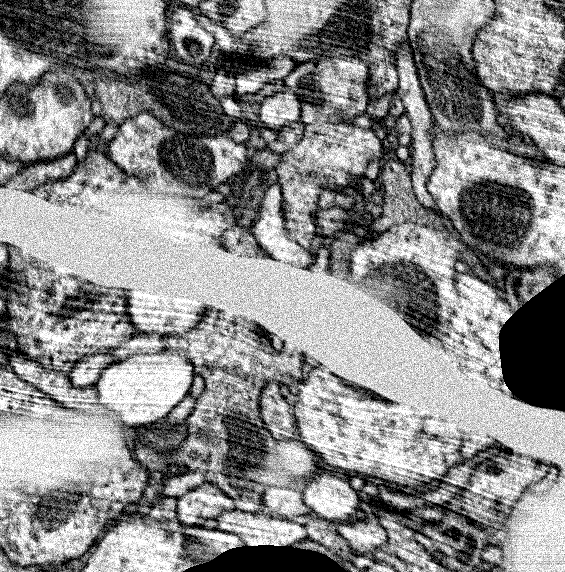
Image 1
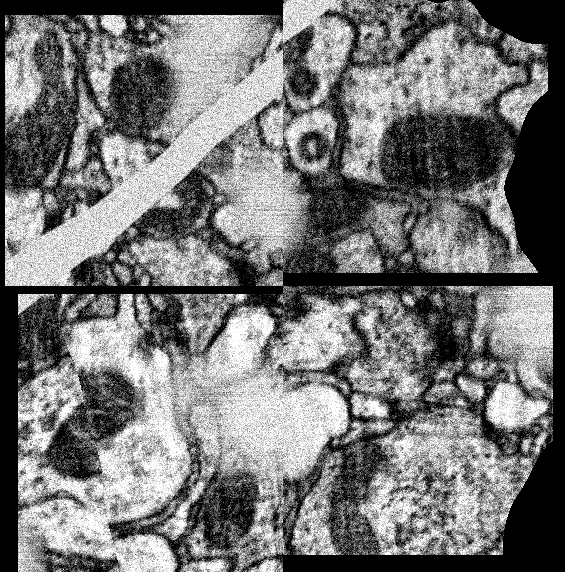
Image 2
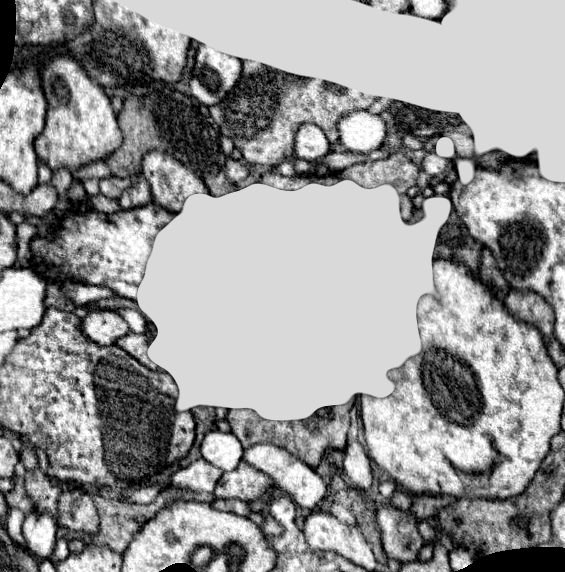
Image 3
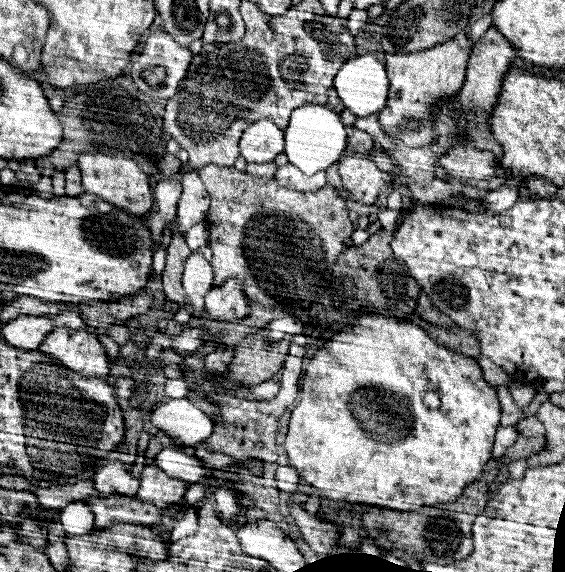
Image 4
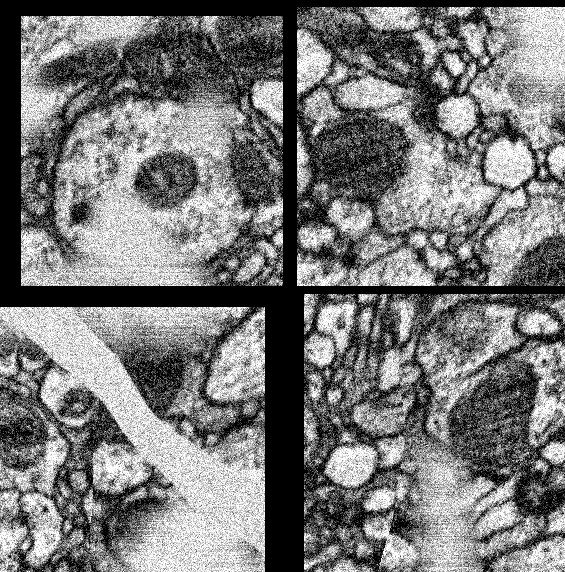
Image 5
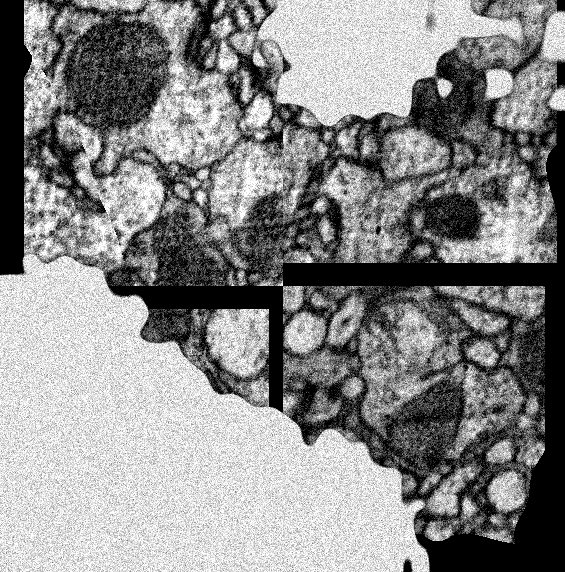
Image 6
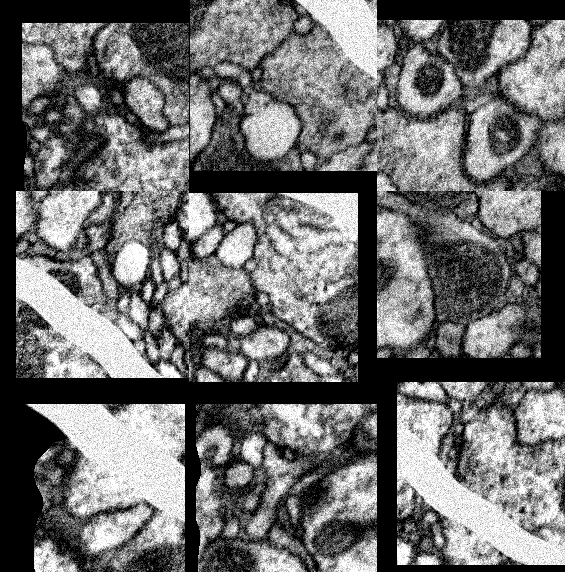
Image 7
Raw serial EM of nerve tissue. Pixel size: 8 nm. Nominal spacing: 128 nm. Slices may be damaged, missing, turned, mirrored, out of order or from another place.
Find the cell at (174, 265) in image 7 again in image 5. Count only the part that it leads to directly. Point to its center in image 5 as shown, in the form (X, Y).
(497, 42)

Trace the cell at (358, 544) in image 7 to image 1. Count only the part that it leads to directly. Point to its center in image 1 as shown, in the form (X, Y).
(408, 312)

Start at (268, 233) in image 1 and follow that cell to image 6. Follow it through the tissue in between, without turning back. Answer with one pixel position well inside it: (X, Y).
(289, 291)

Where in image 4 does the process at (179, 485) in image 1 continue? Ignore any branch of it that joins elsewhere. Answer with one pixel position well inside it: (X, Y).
(112, 479)

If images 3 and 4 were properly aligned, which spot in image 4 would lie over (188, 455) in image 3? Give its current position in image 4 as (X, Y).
(116, 461)

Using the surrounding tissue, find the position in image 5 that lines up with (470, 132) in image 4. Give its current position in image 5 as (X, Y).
(351, 164)

